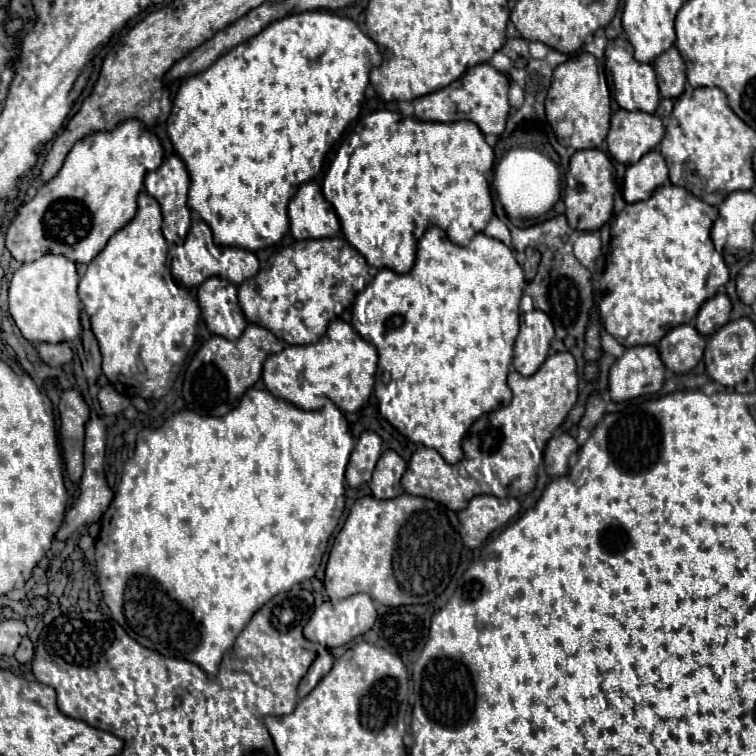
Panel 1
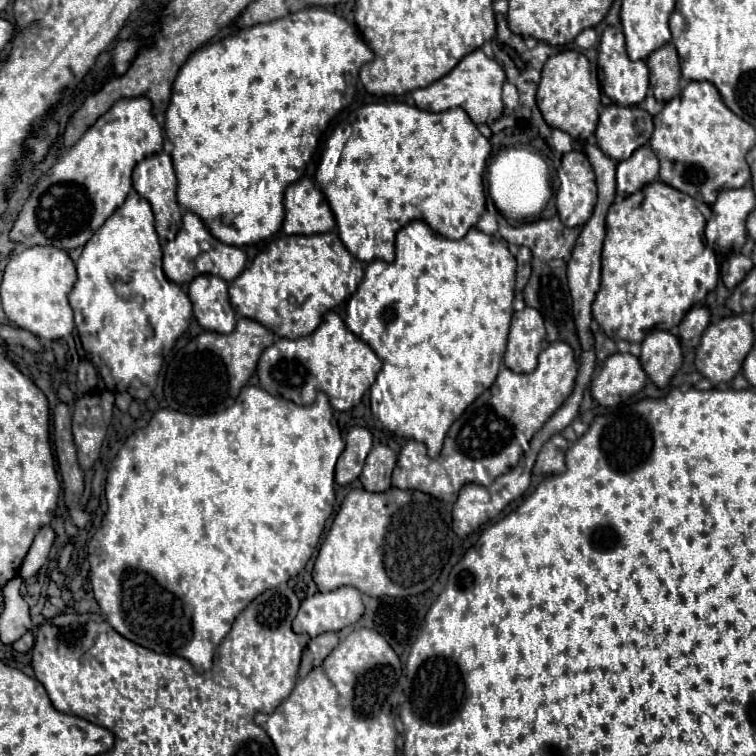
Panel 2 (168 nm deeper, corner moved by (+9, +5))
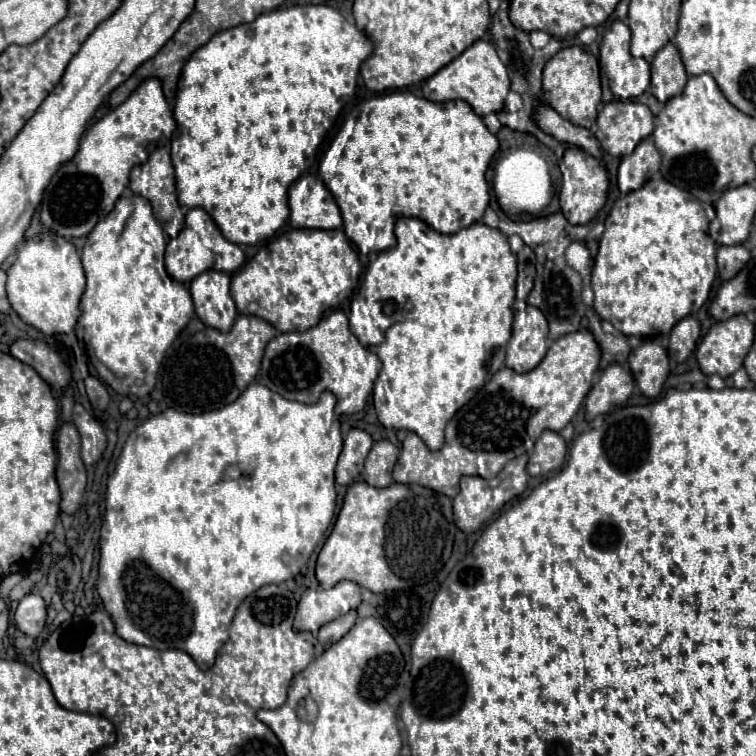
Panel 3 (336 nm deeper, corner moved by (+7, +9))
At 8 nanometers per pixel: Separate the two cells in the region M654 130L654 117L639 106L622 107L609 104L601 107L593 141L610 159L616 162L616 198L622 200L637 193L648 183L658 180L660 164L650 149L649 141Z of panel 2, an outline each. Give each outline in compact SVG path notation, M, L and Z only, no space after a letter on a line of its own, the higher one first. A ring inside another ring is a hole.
M639 106L601 107L593 136L596 145L614 162L629 159L635 150L648 145L654 130L654 117Z
M650 145L635 150L629 159L616 164L616 198L622 200L658 180L660 164Z

